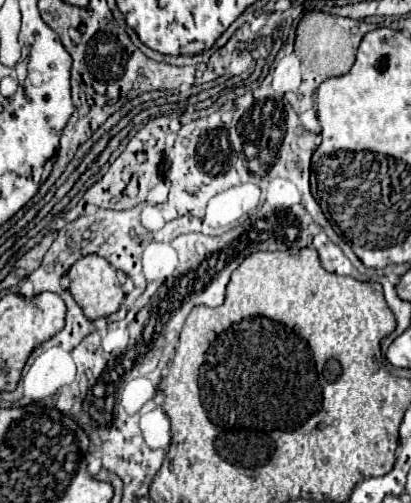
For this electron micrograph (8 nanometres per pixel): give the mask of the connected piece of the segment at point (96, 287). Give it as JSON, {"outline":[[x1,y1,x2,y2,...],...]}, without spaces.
{"outline":[[97,254,83,256,81,260,77,260,71,266,67,276,69,276,69,292,73,294,75,302,81,306,83,314,89,320,97,320,97,318,109,316,109,314,113,314,113,312,117,312,121,308,121,302,123,302,125,294,121,290,119,280,117,280,117,270,105,258,101,258]]}

